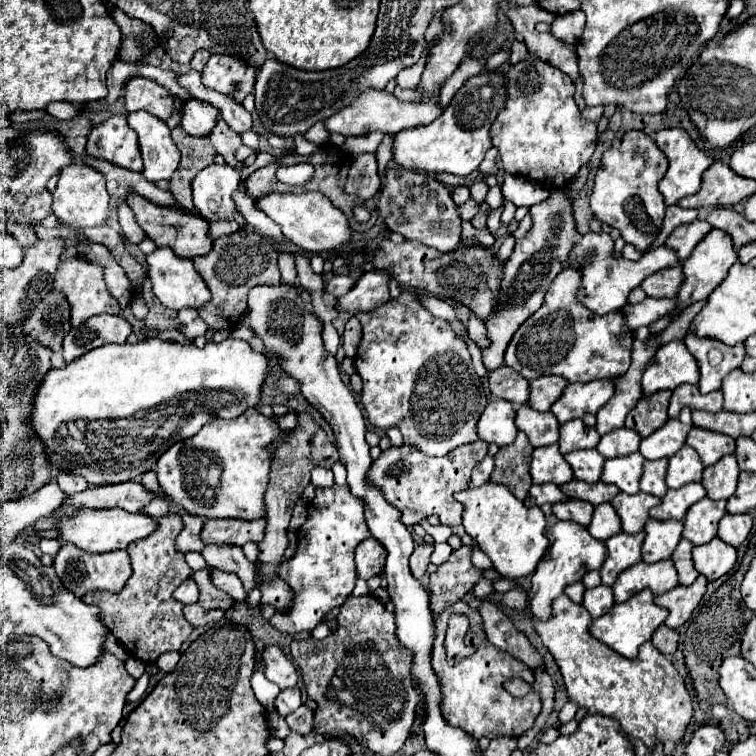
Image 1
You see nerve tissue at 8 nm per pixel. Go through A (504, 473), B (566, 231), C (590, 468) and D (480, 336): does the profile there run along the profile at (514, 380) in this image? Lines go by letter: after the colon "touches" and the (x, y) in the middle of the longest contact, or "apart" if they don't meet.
A: apart
B: touches (496, 367)
C: apart
D: apart

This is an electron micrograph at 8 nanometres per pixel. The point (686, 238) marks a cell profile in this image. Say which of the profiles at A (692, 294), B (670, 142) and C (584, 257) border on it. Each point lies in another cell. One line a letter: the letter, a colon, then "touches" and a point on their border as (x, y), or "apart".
A: touches (695, 246)
B: apart
C: touches (674, 250)

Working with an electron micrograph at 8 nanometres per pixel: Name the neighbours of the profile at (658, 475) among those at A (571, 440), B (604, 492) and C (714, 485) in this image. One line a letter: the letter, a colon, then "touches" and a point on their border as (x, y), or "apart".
A: apart
B: apart
C: apart

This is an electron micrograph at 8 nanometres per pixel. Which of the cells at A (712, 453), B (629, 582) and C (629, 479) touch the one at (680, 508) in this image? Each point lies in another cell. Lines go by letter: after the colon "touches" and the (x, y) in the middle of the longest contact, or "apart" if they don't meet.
A: apart
B: apart
C: apart

